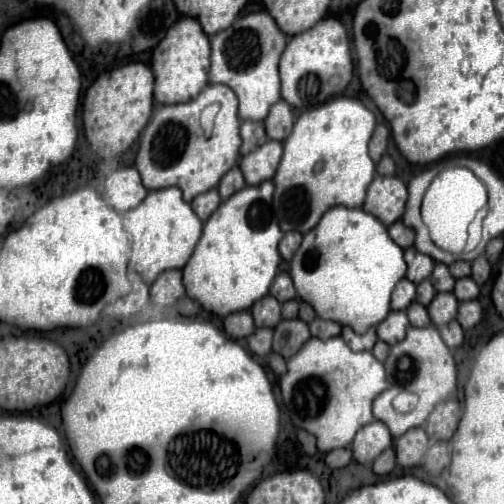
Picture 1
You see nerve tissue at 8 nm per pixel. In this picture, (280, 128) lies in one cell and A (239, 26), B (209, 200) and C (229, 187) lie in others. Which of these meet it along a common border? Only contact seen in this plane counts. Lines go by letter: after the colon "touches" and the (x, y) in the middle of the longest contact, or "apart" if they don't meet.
A: touches (271, 106)
B: apart
C: apart

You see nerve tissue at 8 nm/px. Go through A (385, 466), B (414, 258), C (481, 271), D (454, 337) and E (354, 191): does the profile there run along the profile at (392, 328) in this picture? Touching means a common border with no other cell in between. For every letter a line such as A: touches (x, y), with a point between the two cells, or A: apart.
A: apart
B: apart
C: apart
D: apart
E: apart

